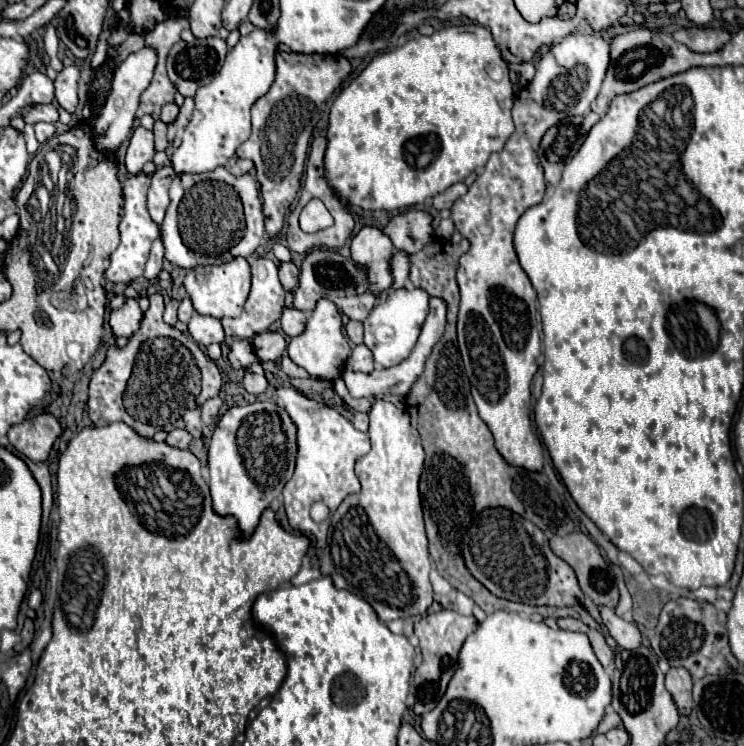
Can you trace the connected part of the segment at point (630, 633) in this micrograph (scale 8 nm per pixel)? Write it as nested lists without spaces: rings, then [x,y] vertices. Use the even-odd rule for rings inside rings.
[[[606,606],[600,608],[600,614],[602,614],[604,624],[606,624],[608,630],[610,630],[610,636],[616,640],[616,644],[618,644],[620,648],[632,650],[632,648],[638,648],[638,646],[640,646],[642,636],[640,636],[640,630],[636,628],[636,624],[622,620],[620,616],[614,614],[612,608],[606,608]]]

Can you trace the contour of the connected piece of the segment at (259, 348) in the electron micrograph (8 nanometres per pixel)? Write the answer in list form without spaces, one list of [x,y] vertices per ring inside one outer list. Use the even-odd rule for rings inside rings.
[[[278,332],[256,334],[252,340],[252,346],[254,346],[254,354],[258,356],[260,362],[276,362],[286,350],[286,342],[284,342],[282,334],[278,334]]]

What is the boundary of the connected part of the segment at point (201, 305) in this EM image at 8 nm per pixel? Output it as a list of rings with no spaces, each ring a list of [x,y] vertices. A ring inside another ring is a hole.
[[[234,258],[232,262],[220,266],[196,266],[186,272],[184,288],[198,314],[208,314],[212,318],[236,318],[240,316],[250,292],[250,266],[244,258]]]

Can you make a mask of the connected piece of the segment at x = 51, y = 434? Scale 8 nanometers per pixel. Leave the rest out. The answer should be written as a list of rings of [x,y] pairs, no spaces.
[[[40,414],[12,426],[8,432],[8,440],[20,454],[30,458],[32,462],[44,462],[60,432],[62,428],[54,416]]]

